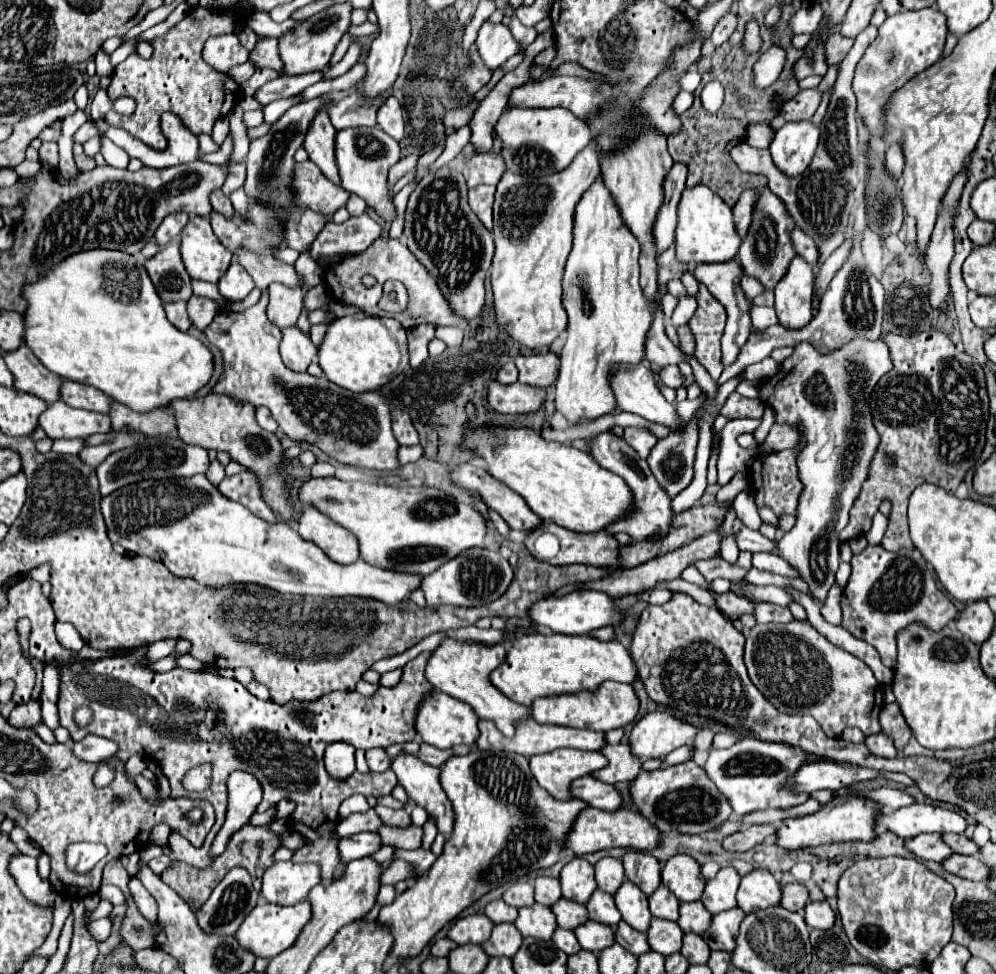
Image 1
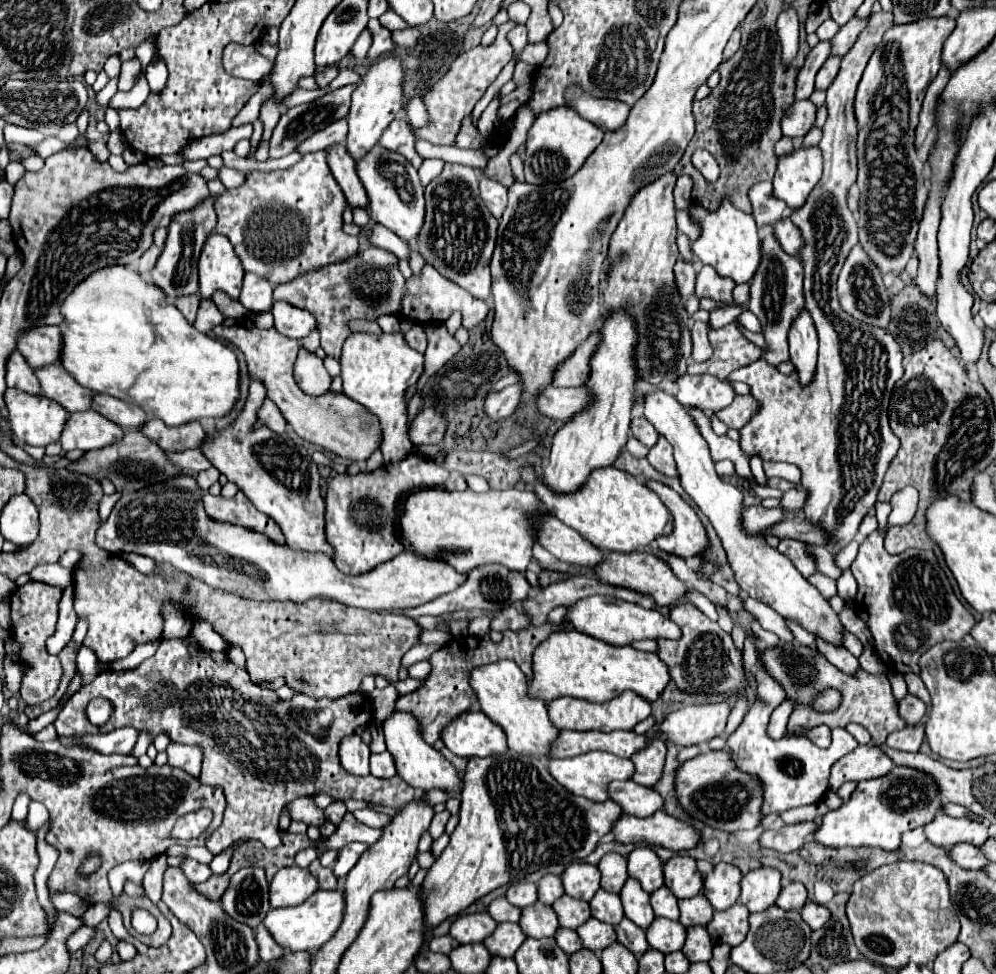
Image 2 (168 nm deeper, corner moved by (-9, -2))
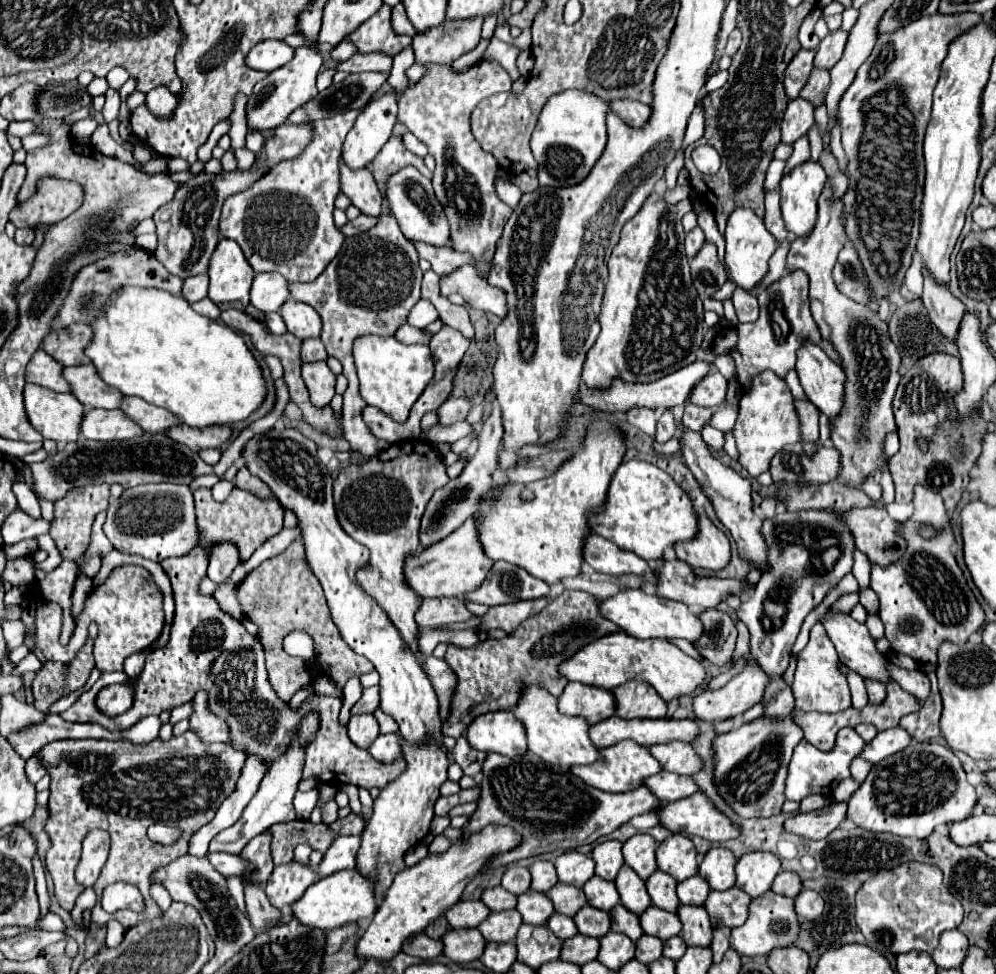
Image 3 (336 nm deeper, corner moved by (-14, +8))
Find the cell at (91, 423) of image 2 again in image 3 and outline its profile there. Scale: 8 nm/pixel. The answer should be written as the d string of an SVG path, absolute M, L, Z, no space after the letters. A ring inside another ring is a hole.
M89 410L81 422L81 434L89 440L131 440L143 434L143 428L129 420L121 410Z

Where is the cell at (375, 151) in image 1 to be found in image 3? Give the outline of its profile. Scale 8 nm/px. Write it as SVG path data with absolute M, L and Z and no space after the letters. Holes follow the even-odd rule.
M407 166L395 176L391 176L387 184L387 200L407 240L425 242L431 246L451 246L451 230L449 230L449 220L443 212L443 206L433 194L431 180L421 176L417 168Z

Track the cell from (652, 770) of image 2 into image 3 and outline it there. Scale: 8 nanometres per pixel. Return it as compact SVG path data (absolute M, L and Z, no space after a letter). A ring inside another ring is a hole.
M667 742L649 748L651 754L663 764L663 770L677 774L695 774L703 768L701 756L687 742Z

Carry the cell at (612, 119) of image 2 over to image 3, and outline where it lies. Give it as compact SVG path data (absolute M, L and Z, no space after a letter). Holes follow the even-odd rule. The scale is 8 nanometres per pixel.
M617 100L611 102L609 108L619 114L621 120L627 122L627 126L631 128L643 128L643 124L647 124L647 120L651 118L651 108L635 100Z

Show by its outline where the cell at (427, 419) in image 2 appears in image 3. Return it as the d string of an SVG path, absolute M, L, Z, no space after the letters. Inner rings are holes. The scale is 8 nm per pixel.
M449 398L441 408L439 408L439 416L441 416L441 424L443 426L451 426L459 420L463 420L471 410L471 402L467 398Z

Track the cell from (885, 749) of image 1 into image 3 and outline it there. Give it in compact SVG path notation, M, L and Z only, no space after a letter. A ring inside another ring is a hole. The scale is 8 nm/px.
M933 672L927 674L931 680L931 694L929 698L923 702L921 710L915 714L907 714L901 718L901 726L919 742L923 740L931 740L937 738L941 734L939 730L939 718L941 718L941 696L937 690L937 678Z

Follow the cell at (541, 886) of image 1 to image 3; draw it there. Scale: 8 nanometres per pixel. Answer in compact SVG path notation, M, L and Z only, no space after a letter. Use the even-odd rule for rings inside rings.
M537 860L529 866L529 872L531 872L531 888L535 892L547 892L547 888L557 884L557 872L553 862Z

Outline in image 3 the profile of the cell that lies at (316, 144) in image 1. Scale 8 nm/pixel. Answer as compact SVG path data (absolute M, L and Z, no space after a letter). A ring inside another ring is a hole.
M341 164L341 192L361 210L361 214L377 218L383 212L383 200L369 170L351 172Z

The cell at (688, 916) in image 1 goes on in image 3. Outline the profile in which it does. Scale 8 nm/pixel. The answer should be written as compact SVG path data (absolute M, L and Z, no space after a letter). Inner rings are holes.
M691 876L689 880L677 884L677 896L679 896L681 904L703 906L703 902L709 896L709 884L701 876Z

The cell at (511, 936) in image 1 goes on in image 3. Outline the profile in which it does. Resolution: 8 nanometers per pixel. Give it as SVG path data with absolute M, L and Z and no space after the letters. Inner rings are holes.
M505 910L491 912L477 928L487 942L511 942L515 940L515 934L521 924L523 920L517 910Z

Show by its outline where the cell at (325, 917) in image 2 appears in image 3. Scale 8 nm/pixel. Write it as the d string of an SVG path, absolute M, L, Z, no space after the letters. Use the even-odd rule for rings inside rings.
M357 868L335 872L327 878L317 880L307 888L305 896L297 900L291 908L295 918L311 928L321 928L321 930L331 930L339 928L351 922L369 922L377 910L377 894L375 894L375 880L369 876L363 876Z

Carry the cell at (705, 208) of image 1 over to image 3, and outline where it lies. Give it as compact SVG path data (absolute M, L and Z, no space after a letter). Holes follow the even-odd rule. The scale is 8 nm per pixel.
M737 208L729 216L725 230L725 260L729 266L729 276L735 280L737 286L741 286L743 290L753 290L757 284L761 284L763 276L769 270L769 258L773 256L775 248L775 238L767 232L763 220L755 212L747 208Z

